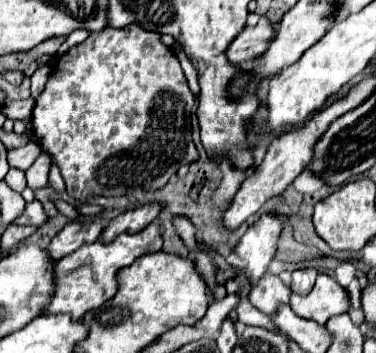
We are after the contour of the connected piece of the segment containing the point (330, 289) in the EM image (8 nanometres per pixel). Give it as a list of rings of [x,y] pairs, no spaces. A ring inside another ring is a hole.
[[[318,274],[310,294],[300,296],[292,292],[288,304],[296,316],[314,320],[322,326],[328,322],[328,318],[348,312],[350,308],[346,290],[332,276],[326,276],[326,274]]]

